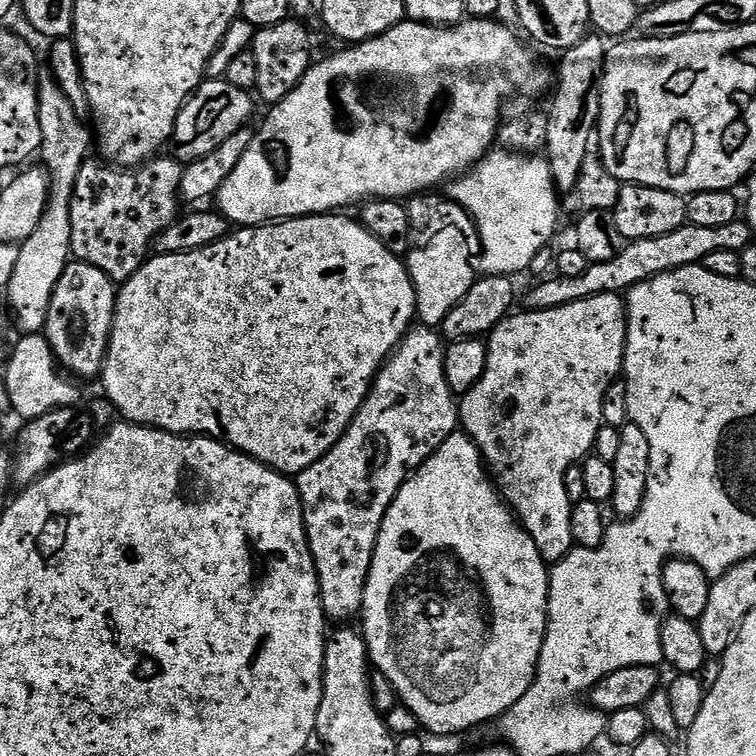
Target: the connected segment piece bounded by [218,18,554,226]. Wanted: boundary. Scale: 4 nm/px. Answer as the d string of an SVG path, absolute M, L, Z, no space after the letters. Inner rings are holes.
M465 18L459 24L437 26L405 19L386 34L363 40L361 44L341 47L344 48L341 52L336 52L325 60L317 59L302 78L302 82L298 82L298 86L294 86L294 90L290 90L290 94L286 94L282 102L273 104L267 109L268 117L265 118L264 125L260 129L258 127L255 129L246 154L242 154L242 162L234 166L234 174L230 174L230 178L226 178L226 182L220 187L218 193L220 215L232 226L259 226L298 216L332 214L337 210L344 210L347 204L359 205L370 200L403 201L405 198L439 189L436 188L439 184L447 185L475 168L493 151L497 143L502 123L502 105L517 96L540 98L536 96L542 95L544 91L547 93L554 84L553 73L552 76L548 73L547 66L527 48L529 45L523 39L520 41L506 25L499 24L500 22L496 18L491 20Z

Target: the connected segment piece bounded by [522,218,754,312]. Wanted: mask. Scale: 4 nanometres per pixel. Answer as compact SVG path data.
M737 218L734 222L730 222L730 226L694 226L685 222L681 228L670 234L625 243L618 258L610 258L610 262L589 264L586 274L582 274L579 278L566 278L559 274L549 275L544 278L549 280L534 285L525 296L523 293L522 304L524 300L525 309L541 312L607 292L624 294L634 285L654 278L658 274L678 270L682 266L699 264L706 258L706 254L714 254L714 250L734 250L740 253L743 248L753 243L753 240L754 229L744 218Z

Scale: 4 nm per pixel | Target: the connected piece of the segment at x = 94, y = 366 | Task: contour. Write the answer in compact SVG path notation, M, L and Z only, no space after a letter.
M69 263L62 278L58 278L43 335L48 337L48 344L56 354L56 363L65 373L73 377L101 375L116 313L117 291L117 285L102 274L98 266L89 264Z

